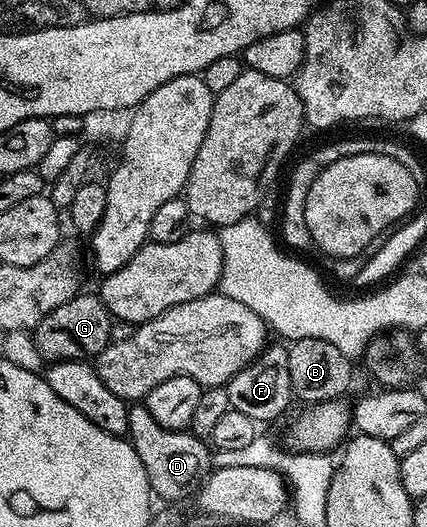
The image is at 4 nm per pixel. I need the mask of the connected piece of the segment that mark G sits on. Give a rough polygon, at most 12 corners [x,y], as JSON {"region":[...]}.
{"region":[[78,292],[37,324],[54,361],[96,359],[115,319],[96,292]]}

